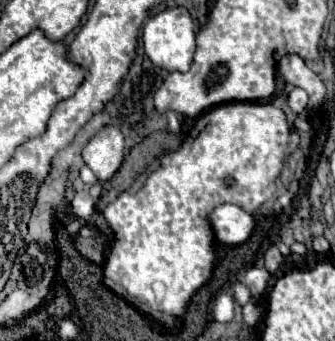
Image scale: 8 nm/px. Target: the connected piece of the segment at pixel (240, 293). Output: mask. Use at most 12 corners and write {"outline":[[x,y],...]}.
{"outline":[[235,283],[234,298],[243,307],[251,299],[243,283]]}

